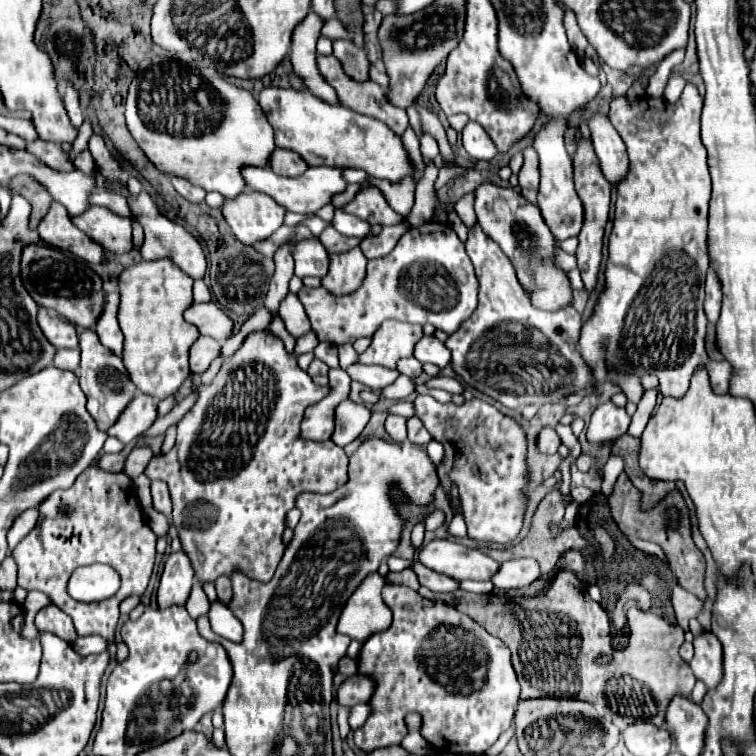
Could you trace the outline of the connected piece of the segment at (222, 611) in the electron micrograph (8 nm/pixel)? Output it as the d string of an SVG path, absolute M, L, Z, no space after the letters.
M214 600L212 606L210 606L210 624L212 624L212 630L222 636L222 638L228 638L236 644L242 642L242 624L240 620L220 602L220 600Z

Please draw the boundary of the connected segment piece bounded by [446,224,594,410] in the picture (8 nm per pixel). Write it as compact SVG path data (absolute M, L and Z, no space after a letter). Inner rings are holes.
M476 224L468 232L466 252L478 278L478 306L468 320L446 340L452 352L454 372L464 384L498 400L502 406L518 410L528 404L560 402L578 390L592 390L594 378L588 362L578 352L582 318L572 306L546 312L530 302L530 294L518 282L516 270L502 248L482 234ZM542 338L542 344L538 342Z

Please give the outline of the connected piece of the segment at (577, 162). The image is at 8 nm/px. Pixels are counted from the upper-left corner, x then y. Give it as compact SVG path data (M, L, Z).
M580 140L578 150L574 154L574 186L576 186L580 200L584 202L584 226L578 236L580 244L576 250L578 270L582 274L582 282L584 282L586 290L592 292L596 288L600 264L602 264L602 238L604 238L604 226L608 222L608 210L610 210L610 184L606 182L606 178L600 172L598 158L592 150L592 144L586 140Z

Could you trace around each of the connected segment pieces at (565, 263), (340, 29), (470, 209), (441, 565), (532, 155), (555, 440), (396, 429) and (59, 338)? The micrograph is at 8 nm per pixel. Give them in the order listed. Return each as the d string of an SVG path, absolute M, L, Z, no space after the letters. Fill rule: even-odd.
M557 244L556 254L554 254L554 264L556 264L556 268L568 272L568 270L576 268L576 258L574 258L572 254L566 254L566 252L564 252Z
M332 18L324 23L321 30L321 35L326 36L331 40L334 39L352 39L348 36L346 27L340 22L338 18Z
M466 194L462 196L456 204L454 204L454 212L460 216L460 220L472 228L474 222L476 222L476 214L474 214L474 204L472 204L472 194Z
M432 538L418 548L418 558L430 570L442 572L454 580L490 580L498 562L476 548L468 548L444 538Z
M534 148L524 150L524 166L518 172L518 180L520 180L520 188L538 188L540 184L540 174L538 174L538 156Z
M542 428L538 438L536 438L536 446L538 446L540 452L556 454L556 450L560 446L560 438L558 438L558 434L552 428Z
M388 414L384 428L386 428L392 442L404 442L406 440L406 418L396 416L396 414Z
M40 308L38 310L38 324L40 324L46 340L54 348L68 348L68 336L76 336L76 348L78 348L78 332L70 322L62 320L60 316L52 314L46 308Z

